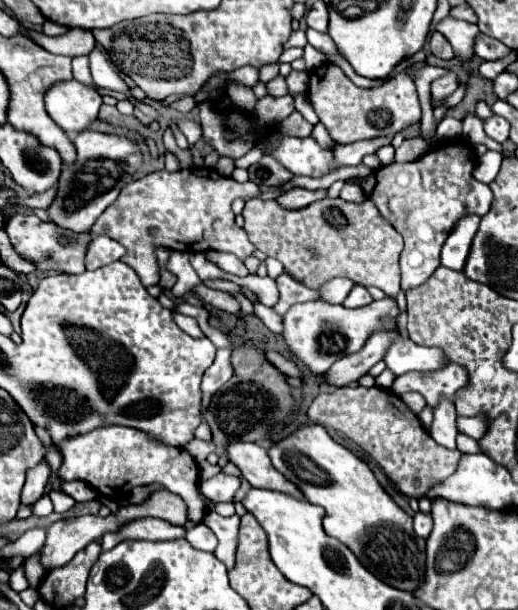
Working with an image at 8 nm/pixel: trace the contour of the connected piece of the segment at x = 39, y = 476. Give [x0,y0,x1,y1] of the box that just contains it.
[22,461,50,505]

